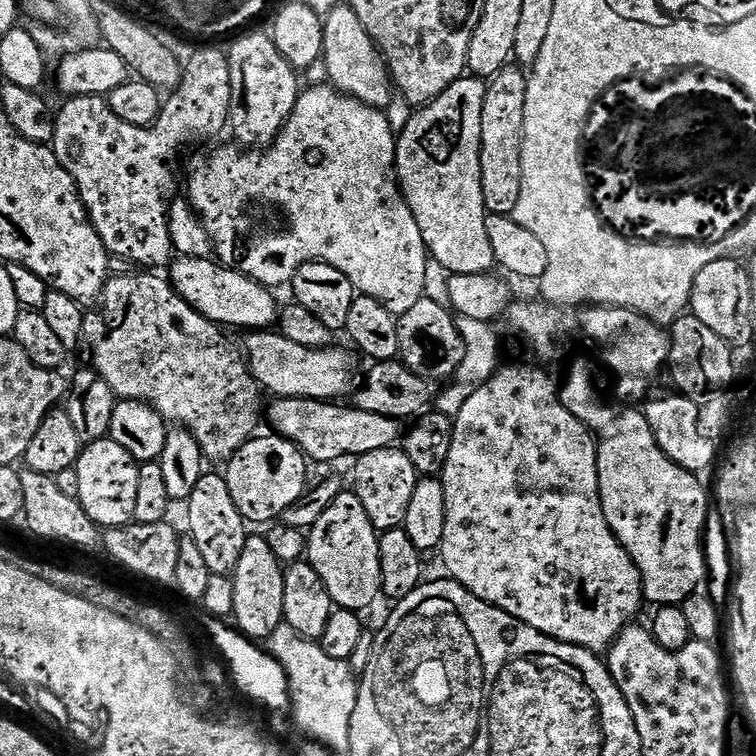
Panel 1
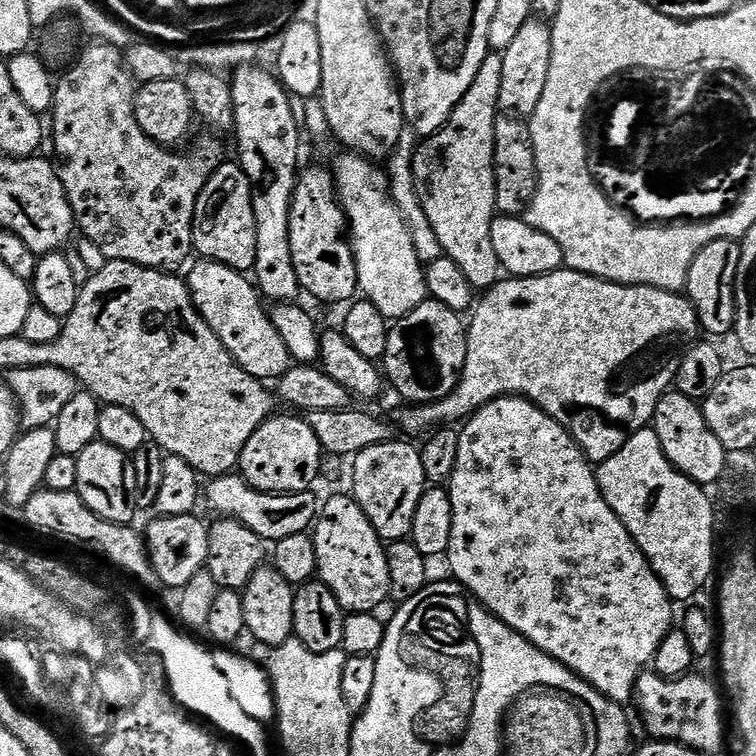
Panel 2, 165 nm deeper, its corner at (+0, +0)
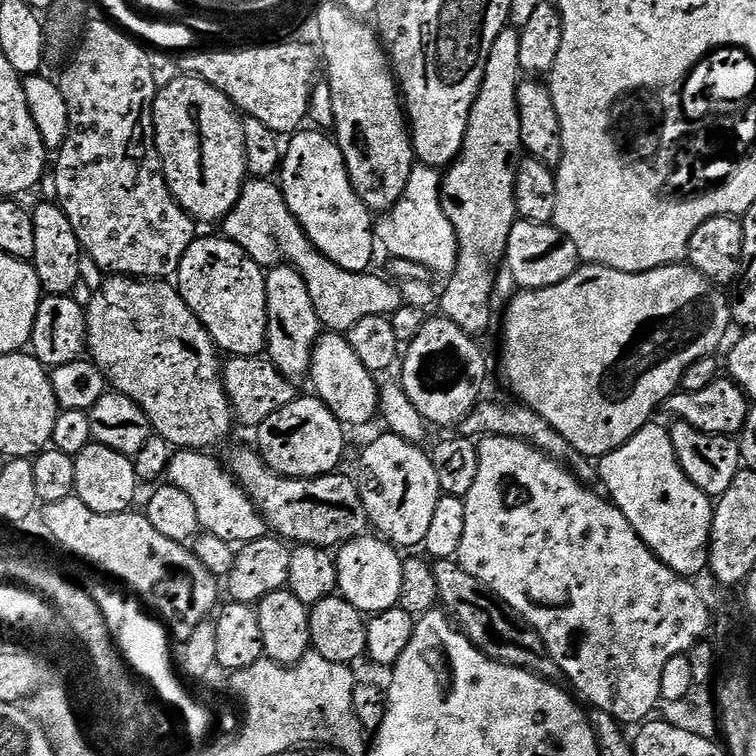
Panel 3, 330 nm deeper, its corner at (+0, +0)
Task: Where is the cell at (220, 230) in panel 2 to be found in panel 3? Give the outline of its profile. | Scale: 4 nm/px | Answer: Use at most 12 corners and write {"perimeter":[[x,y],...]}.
{"perimeter":[[250,178],[223,235],[306,282],[323,329],[391,316],[399,287],[342,270],[306,238],[279,185]]}

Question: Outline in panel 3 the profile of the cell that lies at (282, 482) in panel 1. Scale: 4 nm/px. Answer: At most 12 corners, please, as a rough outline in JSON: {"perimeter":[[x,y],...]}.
{"perimeter":[[315,395],[255,429],[280,476],[335,473],[345,425]]}

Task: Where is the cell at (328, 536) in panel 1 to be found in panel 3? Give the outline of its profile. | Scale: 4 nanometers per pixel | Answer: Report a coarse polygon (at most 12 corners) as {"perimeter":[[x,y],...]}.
{"perimeter":[[365,534],[340,545],[336,586],[375,614],[399,605],[404,560]]}

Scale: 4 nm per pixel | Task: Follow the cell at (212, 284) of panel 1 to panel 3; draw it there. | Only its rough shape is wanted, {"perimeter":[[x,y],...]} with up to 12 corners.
{"perimeter":[[347,335],[312,347],[315,395],[341,424],[377,419],[377,377]]}

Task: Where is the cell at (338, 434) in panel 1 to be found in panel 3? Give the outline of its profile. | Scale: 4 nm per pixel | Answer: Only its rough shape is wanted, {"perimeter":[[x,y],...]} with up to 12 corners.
{"perimeter":[[687,262],[515,293],[500,372],[599,458],[733,327]]}

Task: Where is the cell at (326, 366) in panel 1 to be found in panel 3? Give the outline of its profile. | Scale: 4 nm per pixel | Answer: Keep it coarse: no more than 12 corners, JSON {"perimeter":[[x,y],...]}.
{"perimeter":[[217,234],[174,284],[221,353],[266,348],[265,269]]}

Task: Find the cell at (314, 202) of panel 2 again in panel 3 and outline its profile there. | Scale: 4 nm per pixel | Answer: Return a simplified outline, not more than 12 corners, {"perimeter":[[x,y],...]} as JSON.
{"perimeter":[[297,131],[278,185],[342,270],[373,267],[373,213],[335,139]]}

